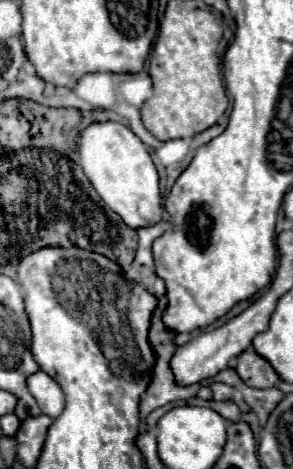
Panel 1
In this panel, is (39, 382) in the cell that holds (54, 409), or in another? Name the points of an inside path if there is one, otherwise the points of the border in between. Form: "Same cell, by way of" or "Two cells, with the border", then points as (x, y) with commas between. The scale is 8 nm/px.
Same cell, by way of (51, 401), (45, 395)

